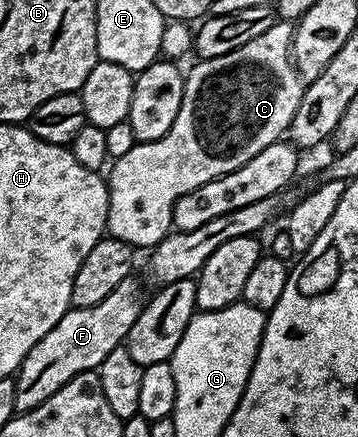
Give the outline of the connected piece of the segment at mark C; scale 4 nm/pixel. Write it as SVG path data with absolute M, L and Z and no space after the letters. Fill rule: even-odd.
M276 21L272 29L260 33L260 37L224 53L224 57L198 59L191 71L185 72L184 101L180 101L180 113L172 121L172 129L164 137L147 143L135 142L124 157L109 164L108 217L106 235L124 241L135 249L153 249L174 227L174 206L180 197L208 185L213 179L223 179L228 173L240 169L260 149L279 142L289 132L290 122L296 117L296 109L302 100L304 84L294 61L290 58L290 43L294 39L295 24L290 21Z

